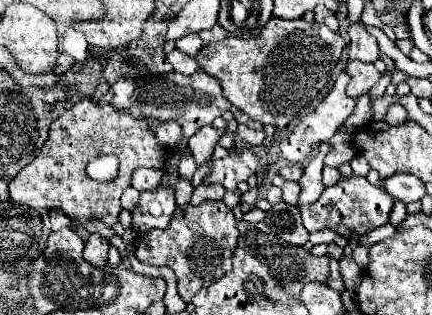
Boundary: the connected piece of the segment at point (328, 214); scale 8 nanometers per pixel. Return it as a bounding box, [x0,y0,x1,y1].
[301,176,393,238]

